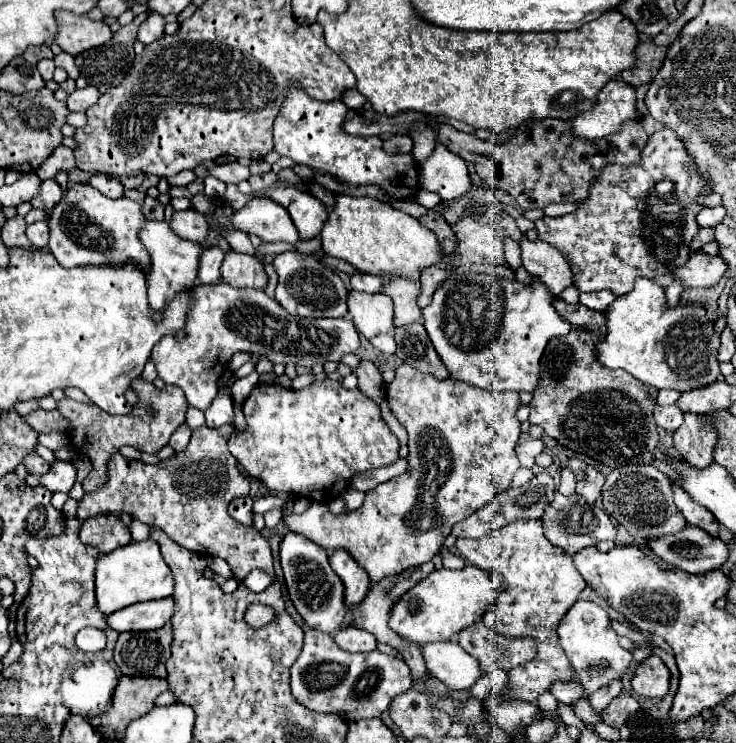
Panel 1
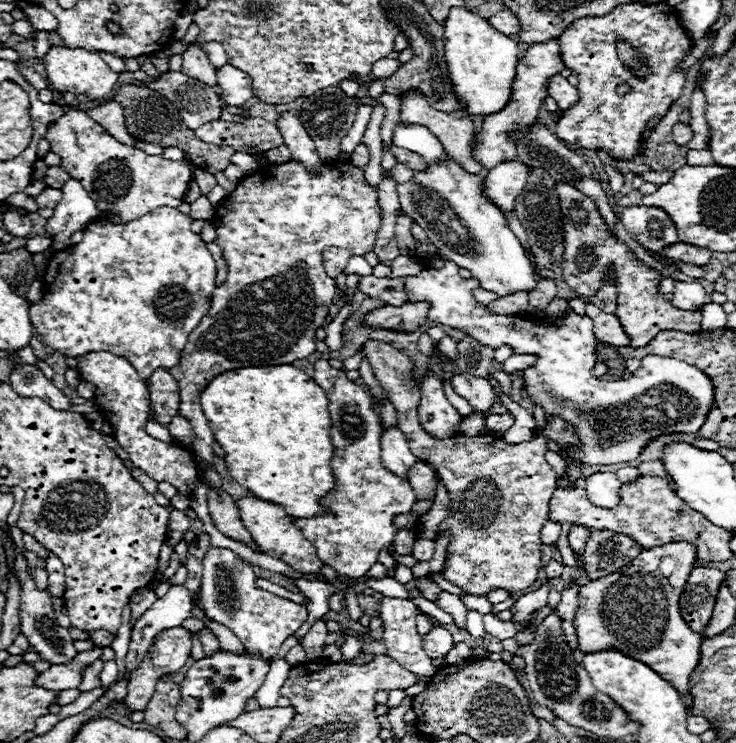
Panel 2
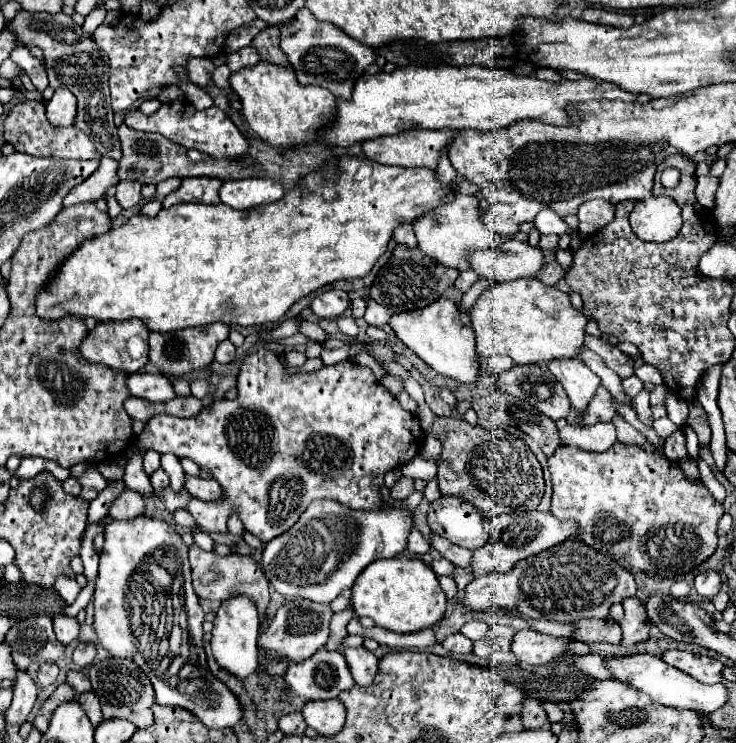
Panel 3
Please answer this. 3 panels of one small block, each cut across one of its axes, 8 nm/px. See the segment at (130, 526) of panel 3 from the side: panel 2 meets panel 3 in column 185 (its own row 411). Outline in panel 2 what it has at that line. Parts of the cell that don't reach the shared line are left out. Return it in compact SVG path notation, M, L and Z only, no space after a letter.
M412 222L412 238L416 240L416 254L418 256L428 256L442 258L444 268L424 268L418 276L404 276L404 288L408 288L408 300L428 300L432 308L428 310L428 320L434 320L438 324L446 324L450 328L462 330L464 334L472 336L484 346L490 346L492 350L500 346L510 346L514 354L530 354L536 356L536 364L532 368L522 370L522 380L526 394L530 400L538 406L544 408L546 418L560 418L568 422L574 428L574 434L578 436L580 448L564 448L560 446L562 458L570 460L574 464L620 464L620 462L632 462L640 456L640 452L646 448L646 444L662 434L674 434L674 432L684 432L684 434L696 434L698 428L704 424L712 400L714 400L714 386L712 380L700 372L696 366L690 366L684 361L680 361L664 356L646 356L642 358L642 366L628 378L628 380L618 380L618 382L606 382L600 378L594 378L591 370L597 360L595 356L596 338L592 334L592 320L588 316L580 316L572 312L572 316L558 320L558 324L548 322L546 318L524 314L524 316L512 316L512 314L492 314L488 308L472 296L474 288L480 288L480 282L476 278L462 278L458 274L458 266L452 264L446 256L440 254L440 250L424 236L424 230Z

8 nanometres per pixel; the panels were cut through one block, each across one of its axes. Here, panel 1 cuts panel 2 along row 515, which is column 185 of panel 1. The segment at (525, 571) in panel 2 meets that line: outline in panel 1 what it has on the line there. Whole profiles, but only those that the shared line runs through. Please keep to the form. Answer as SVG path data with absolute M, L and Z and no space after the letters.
M224 424L220 428L202 426L192 432L192 440L184 452L178 452L158 464L130 460L122 454L112 456L106 468L106 484L84 494L78 502L78 518L86 520L106 512L132 514L140 522L164 530L186 550L226 560L238 580L246 578L254 568L276 578L266 538L262 538L262 534L254 528L236 522L228 514L228 504L250 490L248 478L240 472L236 458L228 450L232 432L232 424Z

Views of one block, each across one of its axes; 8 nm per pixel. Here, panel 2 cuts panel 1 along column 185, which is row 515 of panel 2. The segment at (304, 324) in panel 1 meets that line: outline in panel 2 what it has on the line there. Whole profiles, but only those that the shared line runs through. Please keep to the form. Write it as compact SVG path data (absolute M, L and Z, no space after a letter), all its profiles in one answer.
M328 360L314 362L316 384L328 392L330 418L332 418L332 444L334 458L332 470L336 476L336 490L324 500L330 512L318 518L296 518L296 526L314 544L320 560L326 566L336 568L338 576L360 578L374 562L378 562L378 552L390 546L396 528L392 526L392 516L410 512L416 504L416 494L408 480L392 476L380 458L380 416L372 410L370 394L346 378L342 370L334 370Z

